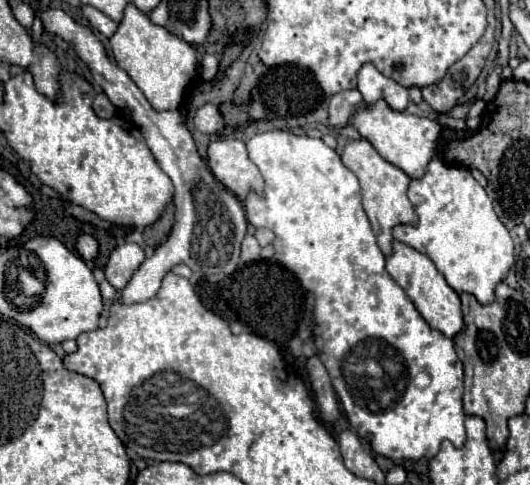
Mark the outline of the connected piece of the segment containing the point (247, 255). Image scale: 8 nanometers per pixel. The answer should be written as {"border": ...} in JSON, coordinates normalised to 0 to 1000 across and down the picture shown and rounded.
{"border":[[[464,482],[460,499],[457,499],[457,520],[453,520],[457,540],[460,544],[479,540],[479,536],[487,536],[487,528],[491,528],[491,503],[483,499],[483,491],[475,482]]]}

